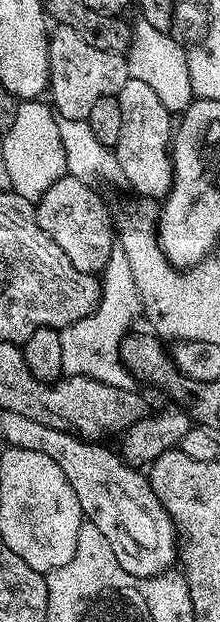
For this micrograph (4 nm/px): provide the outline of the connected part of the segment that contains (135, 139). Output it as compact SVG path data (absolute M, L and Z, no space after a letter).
M129 78L116 95L120 112L124 115L124 124L120 127L120 140L113 147L122 169L124 182L134 189L135 195L147 200L165 198L174 183L174 163L172 161L172 112L160 104L156 92L148 84L135 78Z

